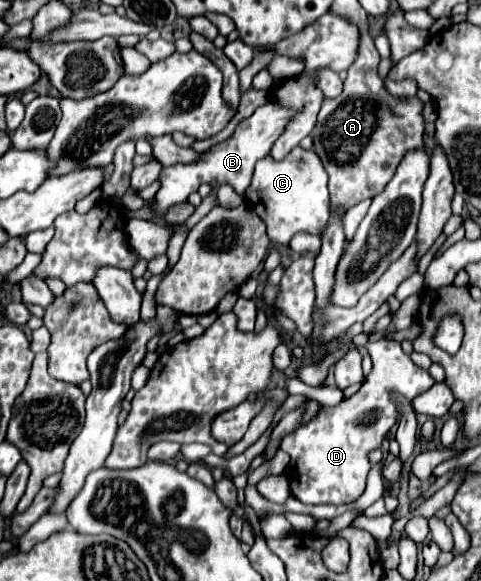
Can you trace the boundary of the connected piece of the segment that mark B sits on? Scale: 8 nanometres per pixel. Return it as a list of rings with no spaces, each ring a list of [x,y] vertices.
[[[267,102],[267,104],[259,106],[253,112],[251,118],[243,120],[229,140],[225,140],[225,142],[213,146],[211,150],[207,150],[197,164],[177,164],[177,166],[163,168],[161,176],[159,176],[159,184],[161,186],[159,186],[159,190],[157,190],[157,194],[153,196],[153,202],[151,202],[151,210],[153,210],[151,222],[159,224],[159,226],[165,226],[165,228],[175,228],[165,218],[169,208],[187,202],[189,194],[193,194],[201,184],[211,182],[211,180],[217,180],[221,184],[233,186],[233,190],[245,200],[245,190],[251,184],[251,176],[253,176],[257,160],[265,158],[271,152],[273,142],[285,132],[287,124],[293,120],[295,114],[297,114],[295,108],[281,106],[279,102]]]

